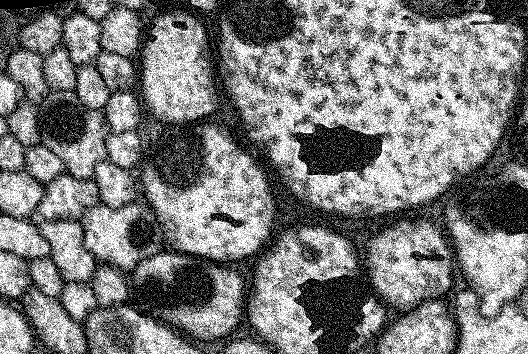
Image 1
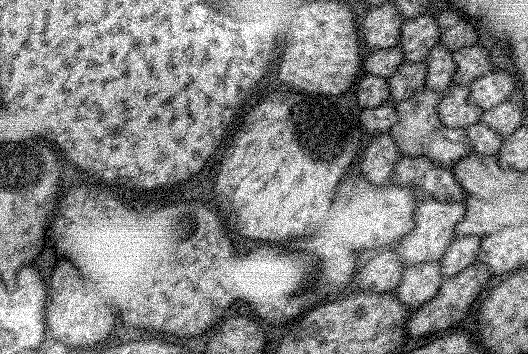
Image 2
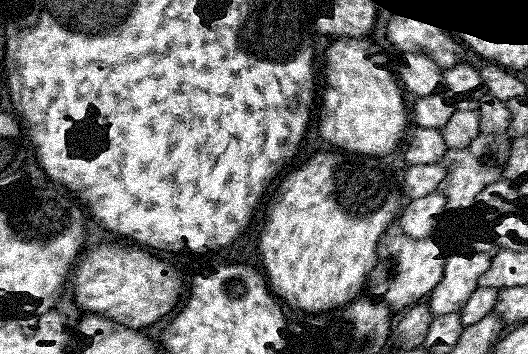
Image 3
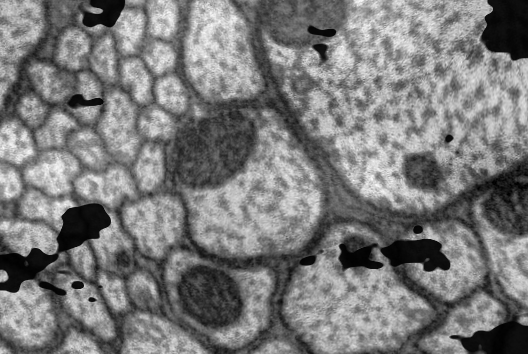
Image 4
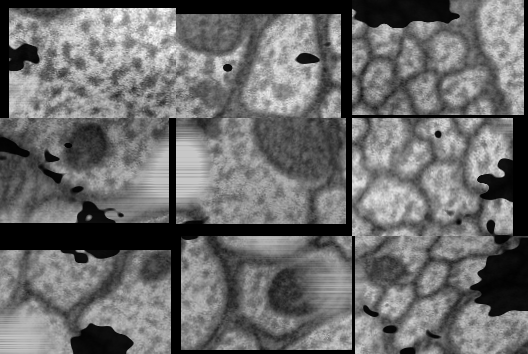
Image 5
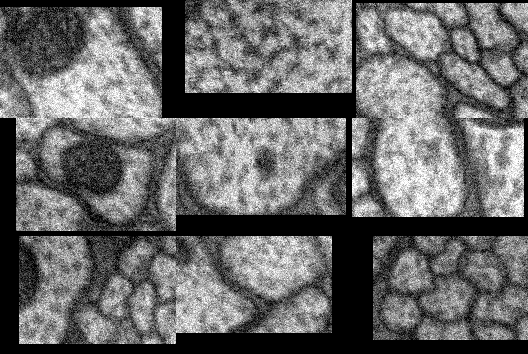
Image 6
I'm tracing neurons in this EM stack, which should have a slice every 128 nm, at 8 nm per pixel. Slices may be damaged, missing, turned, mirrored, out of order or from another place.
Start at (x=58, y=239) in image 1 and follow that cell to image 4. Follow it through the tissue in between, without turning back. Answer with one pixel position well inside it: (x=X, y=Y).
(x=114, y=248)

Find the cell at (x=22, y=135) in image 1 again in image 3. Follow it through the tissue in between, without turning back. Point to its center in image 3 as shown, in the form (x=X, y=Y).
(x=523, y=163)

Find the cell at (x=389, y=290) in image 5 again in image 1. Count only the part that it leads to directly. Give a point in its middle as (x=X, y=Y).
(x=78, y=298)

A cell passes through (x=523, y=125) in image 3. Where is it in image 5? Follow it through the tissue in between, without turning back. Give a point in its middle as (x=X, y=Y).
(x=446, y=52)

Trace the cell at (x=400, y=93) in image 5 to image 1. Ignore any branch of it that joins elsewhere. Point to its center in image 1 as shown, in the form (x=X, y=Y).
(x=76, y=134)

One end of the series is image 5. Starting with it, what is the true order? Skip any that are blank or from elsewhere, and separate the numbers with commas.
5, 4, 6, 2, 3, 1

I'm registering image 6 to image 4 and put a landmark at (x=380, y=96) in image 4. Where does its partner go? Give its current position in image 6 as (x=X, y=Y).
(x=245, y=78)

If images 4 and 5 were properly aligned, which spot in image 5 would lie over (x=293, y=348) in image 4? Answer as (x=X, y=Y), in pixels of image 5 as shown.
(x=221, y=342)

